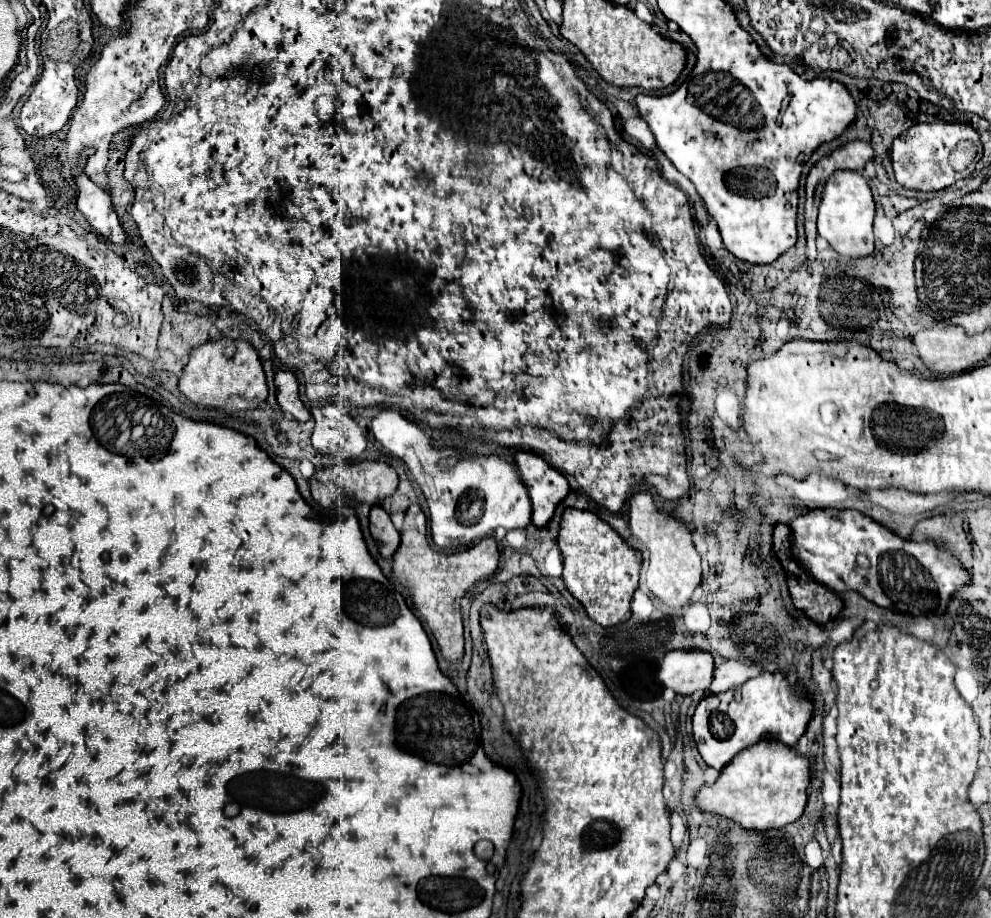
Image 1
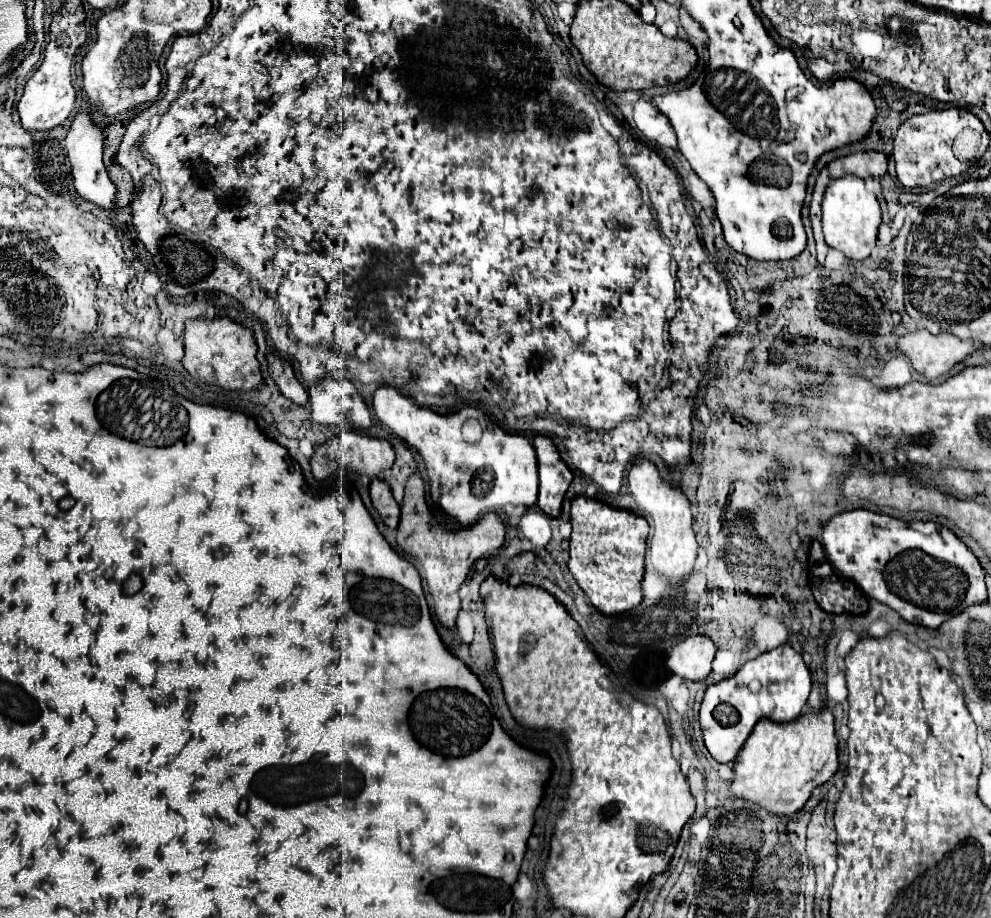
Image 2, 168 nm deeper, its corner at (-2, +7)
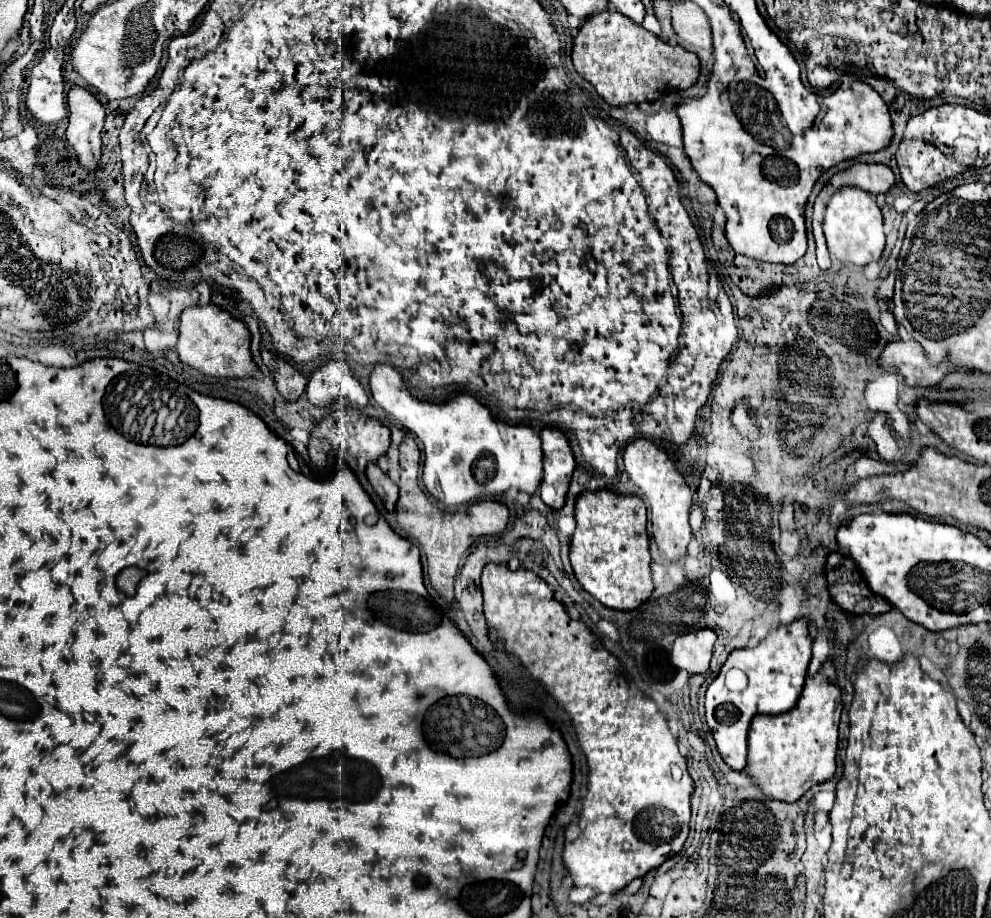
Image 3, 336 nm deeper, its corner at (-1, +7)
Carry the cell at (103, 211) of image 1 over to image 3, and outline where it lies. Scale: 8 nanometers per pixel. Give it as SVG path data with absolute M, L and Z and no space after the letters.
M71 86L67 92L67 110L69 110L67 140L77 152L81 166L95 170L101 158L101 128L105 108L85 88Z

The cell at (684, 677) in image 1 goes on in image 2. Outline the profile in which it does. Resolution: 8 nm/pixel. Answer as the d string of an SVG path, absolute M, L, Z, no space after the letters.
M690 636L678 642L666 660L666 666L684 680L704 680L710 674L716 646L706 636Z

